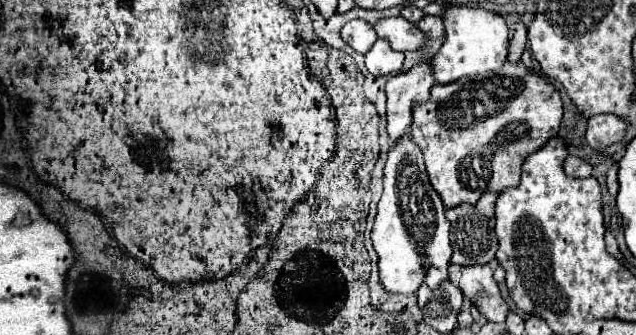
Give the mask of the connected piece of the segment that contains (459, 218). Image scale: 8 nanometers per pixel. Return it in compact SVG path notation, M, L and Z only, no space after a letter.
M483 193L483 197L475 205L463 203L445 211L445 217L451 223L451 247L453 247L451 263L453 265L467 267L467 265L485 265L495 261L495 253L499 247L495 235L495 213L493 213L495 201L497 201L497 193Z

